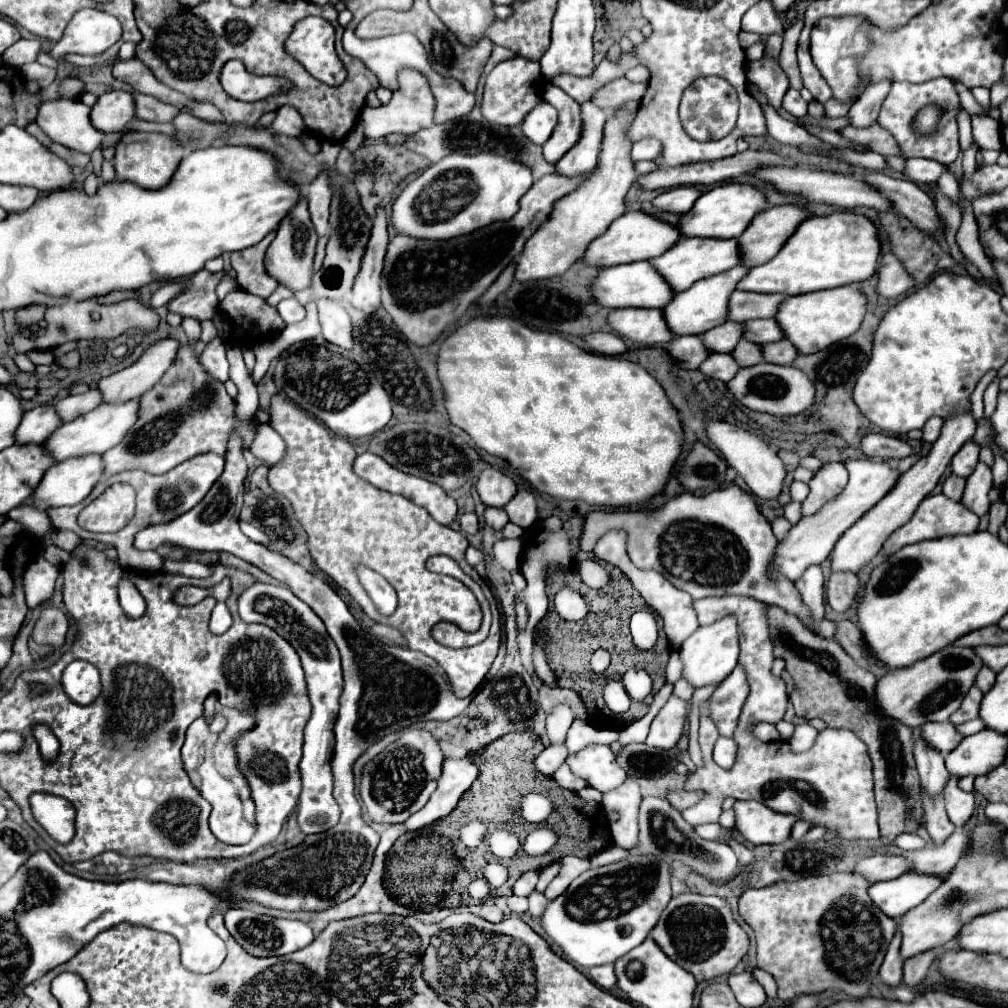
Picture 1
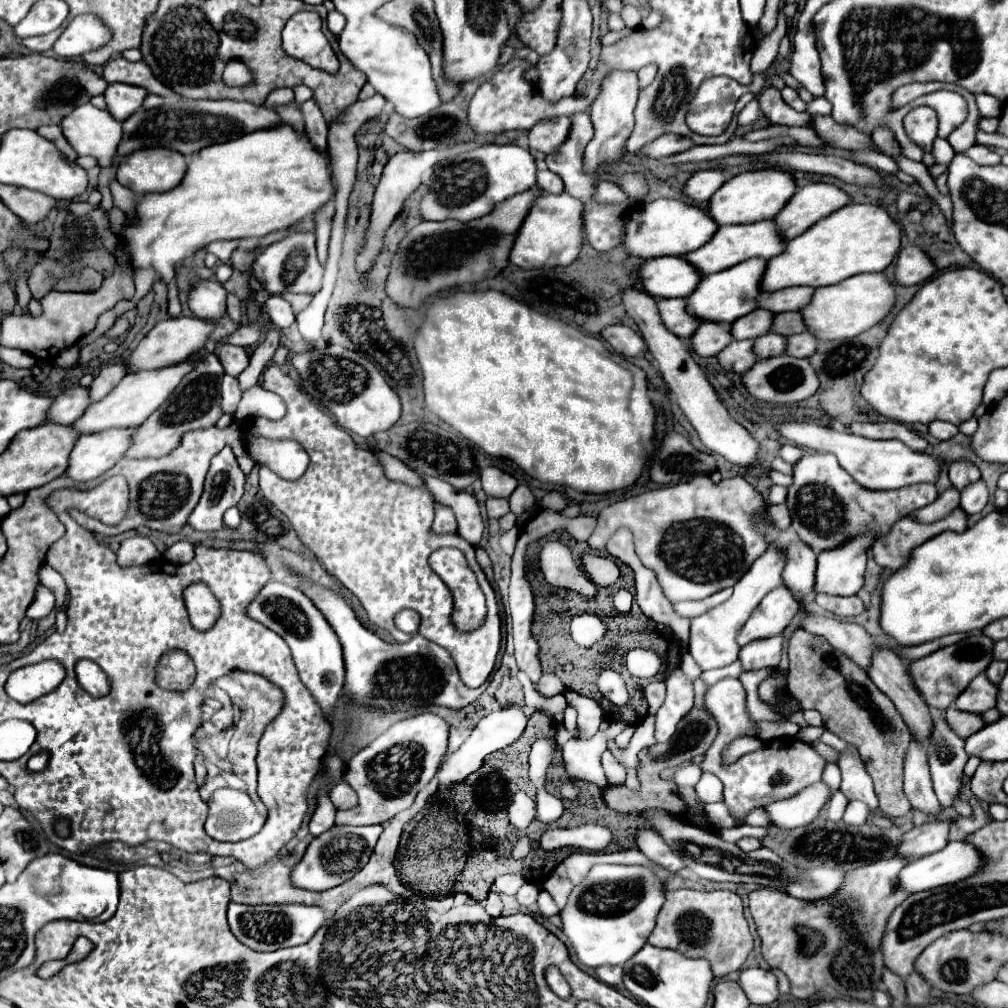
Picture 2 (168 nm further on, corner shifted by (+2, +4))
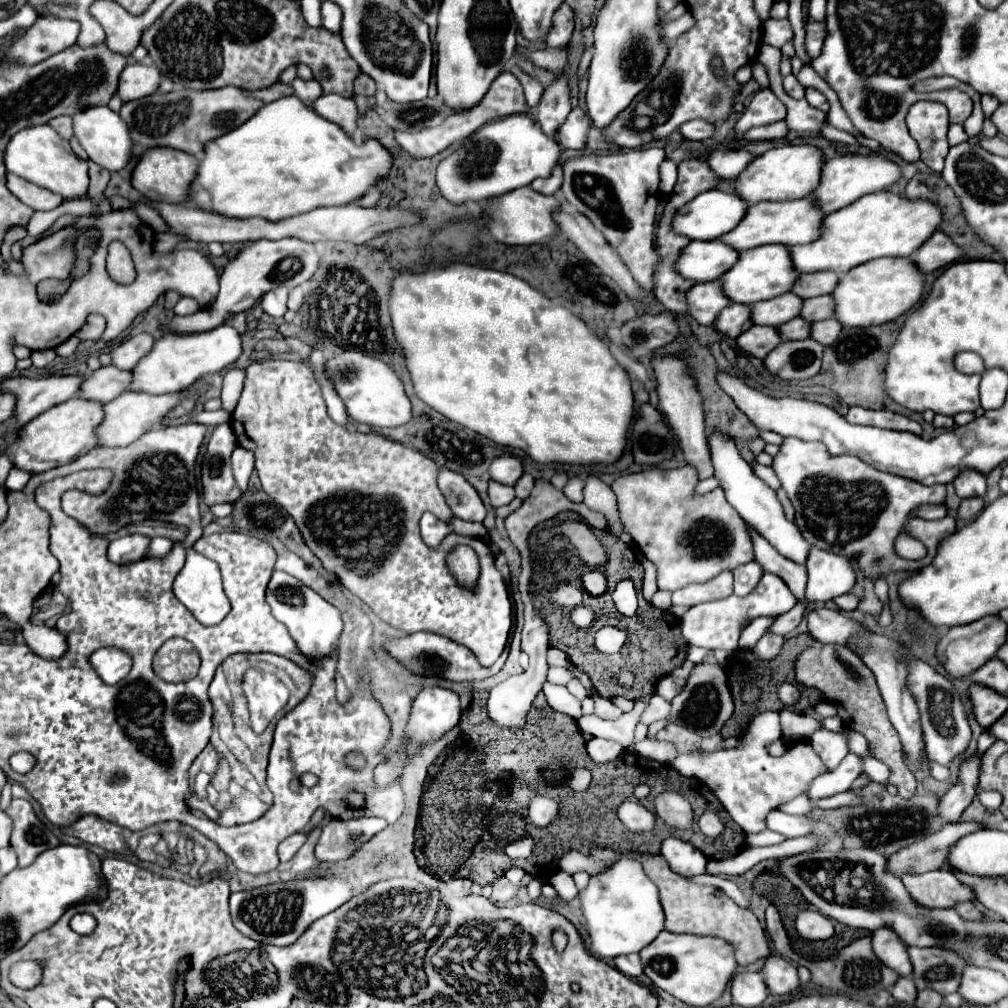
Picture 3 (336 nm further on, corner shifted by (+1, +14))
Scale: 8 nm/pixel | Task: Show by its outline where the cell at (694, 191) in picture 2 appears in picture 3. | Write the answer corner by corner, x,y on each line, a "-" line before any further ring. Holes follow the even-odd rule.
717,149
709,157
709,165
723,179
735,179
755,159
747,149

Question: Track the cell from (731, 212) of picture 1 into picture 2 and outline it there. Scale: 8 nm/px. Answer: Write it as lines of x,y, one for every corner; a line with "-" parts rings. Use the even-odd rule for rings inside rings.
758,169
744,171
728,179
710,199
706,213
716,219
718,225
746,225
764,219
772,219
792,197
796,185
788,171
782,169

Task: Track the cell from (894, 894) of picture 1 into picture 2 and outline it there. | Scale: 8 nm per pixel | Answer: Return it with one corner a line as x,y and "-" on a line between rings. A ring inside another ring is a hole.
950,841
944,849
920,857
912,863
908,863
898,875
898,883
908,891
908,893
918,893
918,891
926,891
926,889
934,889
940,885
950,885
950,883
958,883
960,879
966,879
968,875
974,875
980,869
980,853
964,843
964,841

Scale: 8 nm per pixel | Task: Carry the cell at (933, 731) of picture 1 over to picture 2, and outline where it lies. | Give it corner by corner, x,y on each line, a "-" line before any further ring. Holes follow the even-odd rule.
954,707
946,711
944,719
950,725
950,729
962,739
968,739
970,735
974,735
984,727
984,721
980,719
980,715
968,715
966,711
956,711

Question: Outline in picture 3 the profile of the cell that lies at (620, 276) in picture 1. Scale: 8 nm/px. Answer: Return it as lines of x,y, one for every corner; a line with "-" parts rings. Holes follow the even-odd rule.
691,241
677,259
677,271
697,283
713,281
727,273
739,259
739,251
727,243
713,241

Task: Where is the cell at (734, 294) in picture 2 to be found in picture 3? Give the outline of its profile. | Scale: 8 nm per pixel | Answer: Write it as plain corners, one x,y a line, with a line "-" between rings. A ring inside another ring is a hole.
761,245
757,249
747,249
741,253
739,261
731,271
727,271
721,281
723,281
723,291
727,297
735,303
745,303
753,305
757,301
773,299
777,295
789,293
791,287
795,285
799,277
799,271
795,269
791,261
791,251
785,245

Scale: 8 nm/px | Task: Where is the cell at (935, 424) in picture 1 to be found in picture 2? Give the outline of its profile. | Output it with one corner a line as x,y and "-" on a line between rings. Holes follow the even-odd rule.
932,421
932,423
928,425
928,429
930,429
930,435
932,435
934,439
938,439
938,441
952,439
952,437
958,433
958,427
952,425
952,423
948,423
948,421

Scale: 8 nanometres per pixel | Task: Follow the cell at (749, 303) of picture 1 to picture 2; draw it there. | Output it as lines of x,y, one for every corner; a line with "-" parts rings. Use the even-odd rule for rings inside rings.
786,287
772,293
760,293
756,297
756,305
772,313
800,311
800,307
804,307
804,303
808,303
808,299
812,297
812,291
812,287

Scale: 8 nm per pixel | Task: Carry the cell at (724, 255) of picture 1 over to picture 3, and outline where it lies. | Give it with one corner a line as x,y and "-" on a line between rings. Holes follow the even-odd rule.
803,197
795,201
761,201
751,205
745,217
741,219
741,225
725,233
721,241
725,241
737,251
747,251
769,243
781,243
781,245
801,245
807,241
811,243
821,237
823,219
825,219
825,213
817,209
817,201
813,197

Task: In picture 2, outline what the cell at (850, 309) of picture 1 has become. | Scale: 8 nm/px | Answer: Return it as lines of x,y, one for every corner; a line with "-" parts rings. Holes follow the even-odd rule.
860,273
848,277
830,287
818,287
808,305
800,309
806,331
820,341
848,339
864,333
868,327
876,325
894,305
894,289
886,281
884,273

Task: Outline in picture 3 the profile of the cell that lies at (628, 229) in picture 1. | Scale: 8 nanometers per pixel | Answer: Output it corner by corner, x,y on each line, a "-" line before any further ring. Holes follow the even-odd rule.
705,191
701,195
697,195
689,205
681,207
677,211
677,217
673,221
673,227
677,229
677,233
685,233
689,239
719,239
721,235
733,231
739,221
745,217
747,211
747,201
741,199
737,193
729,193
729,191

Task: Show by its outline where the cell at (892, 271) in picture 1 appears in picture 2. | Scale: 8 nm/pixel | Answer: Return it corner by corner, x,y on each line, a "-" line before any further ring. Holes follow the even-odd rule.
906,245
900,249
896,257
896,271
894,271
894,283
896,285
920,285
928,277
932,277
936,267
932,267
932,261
920,253
920,247

